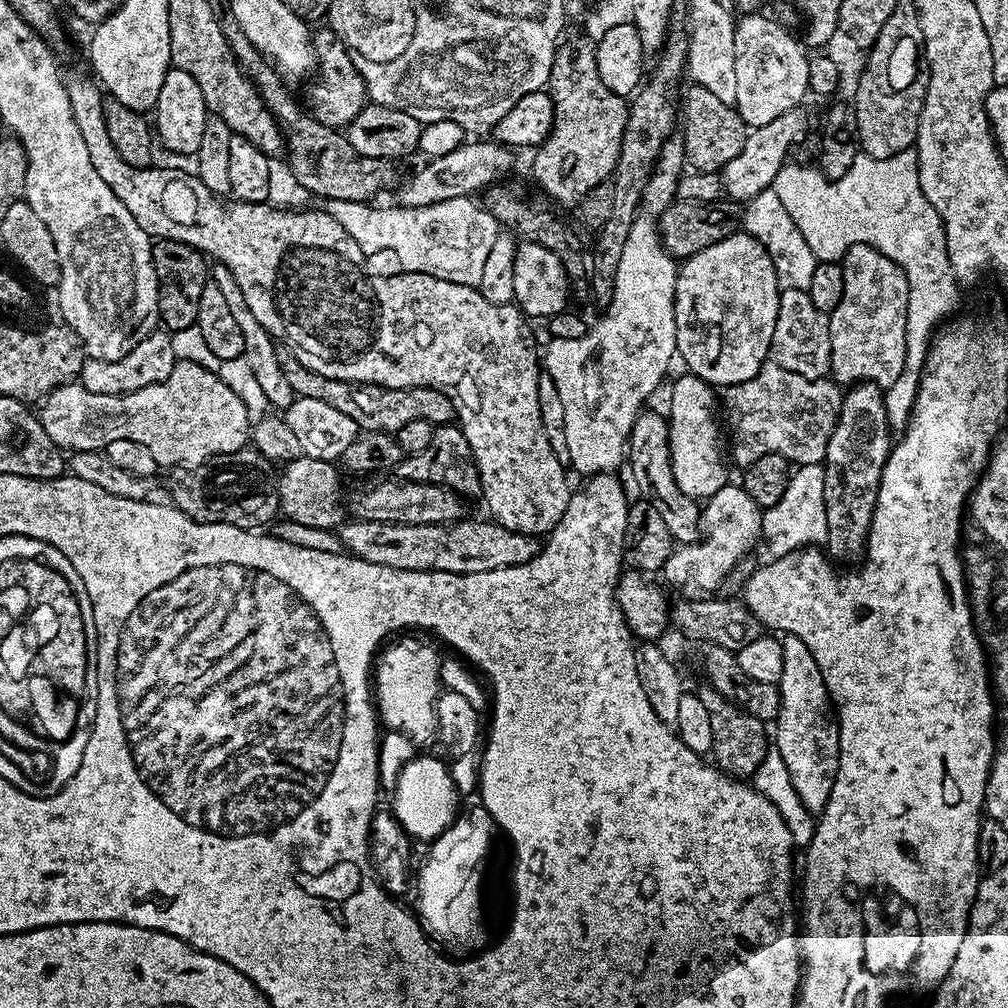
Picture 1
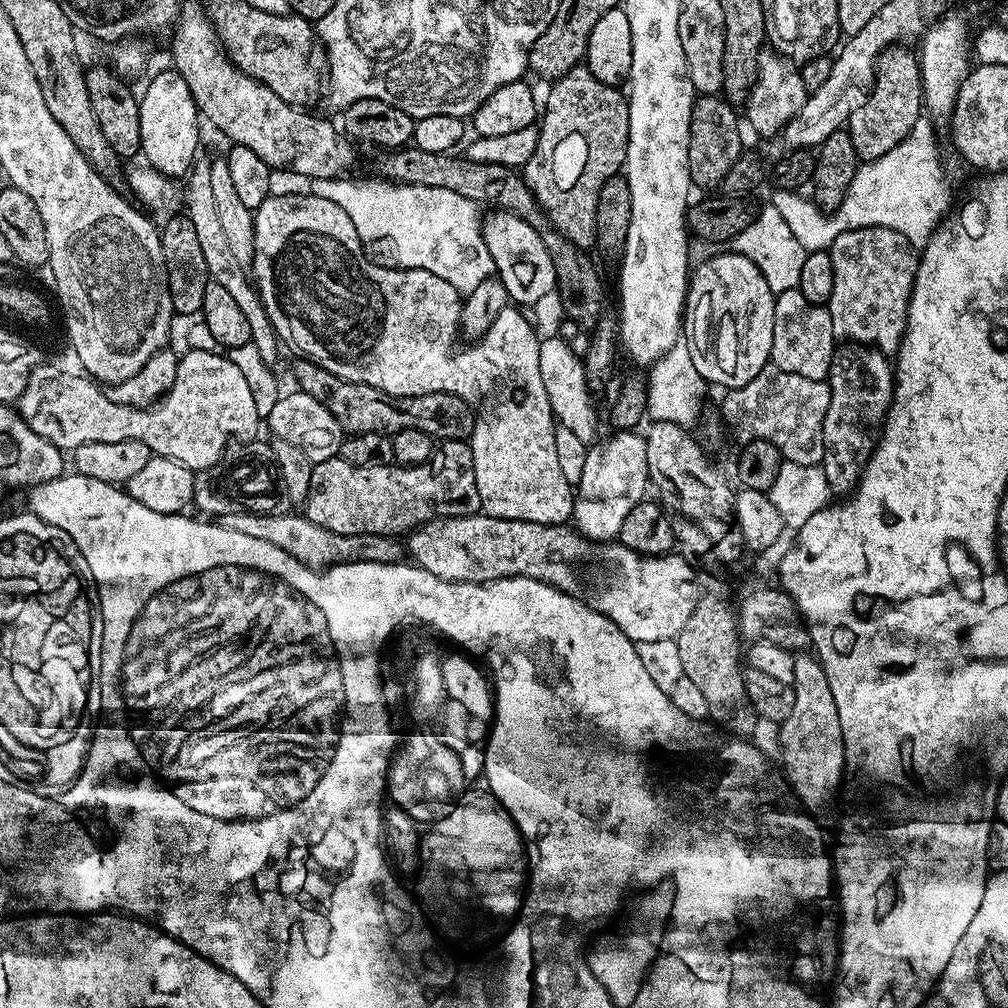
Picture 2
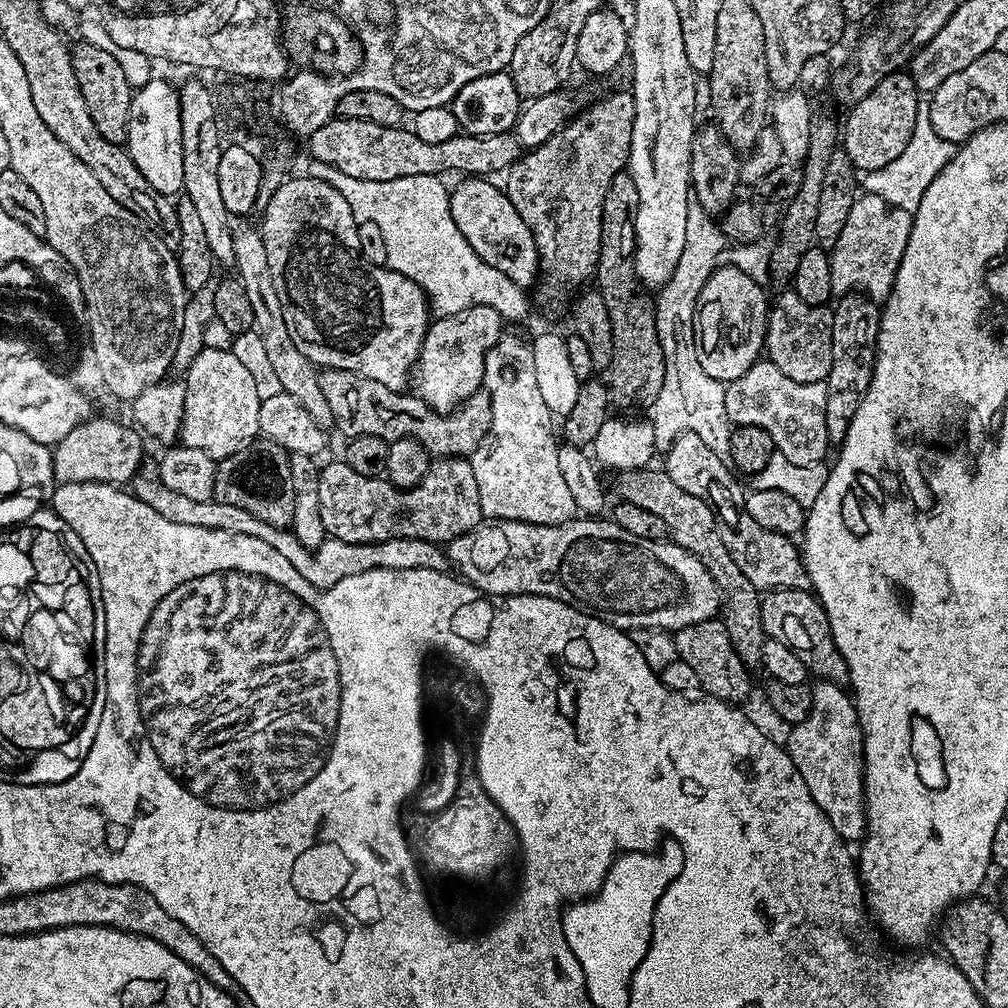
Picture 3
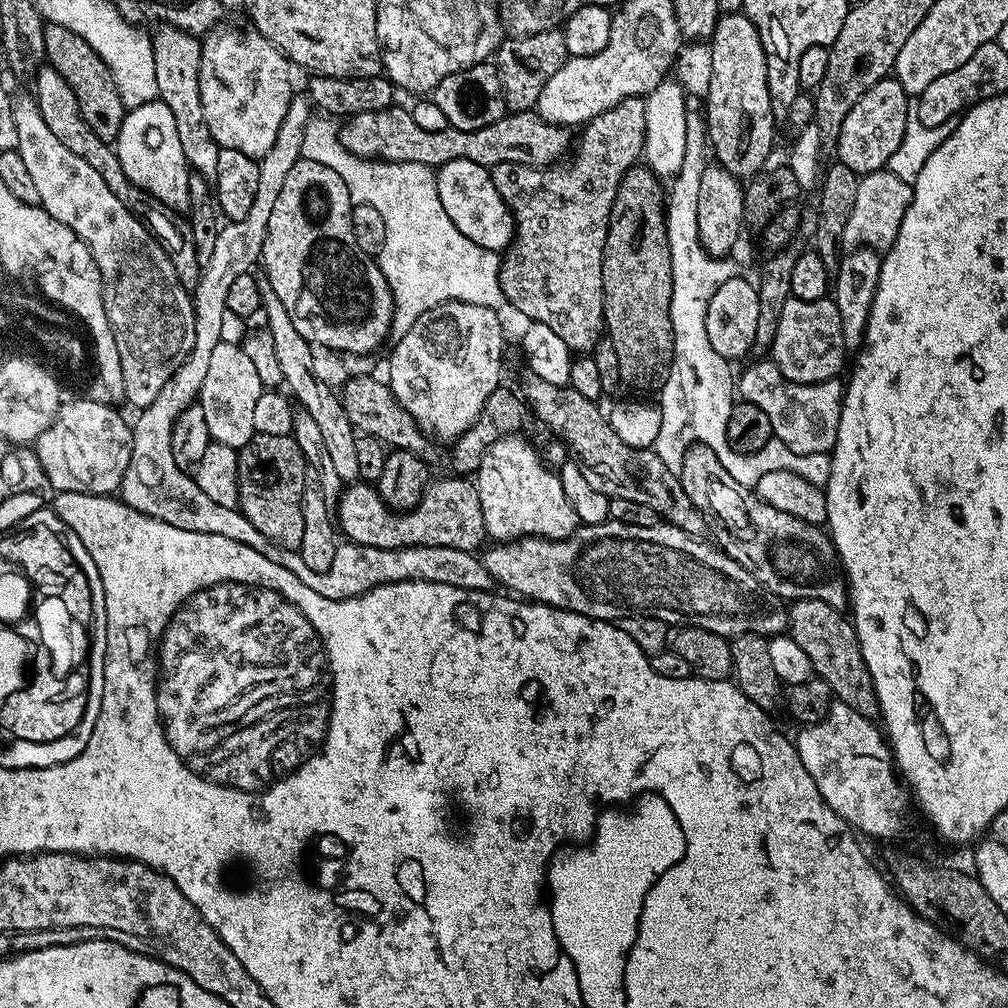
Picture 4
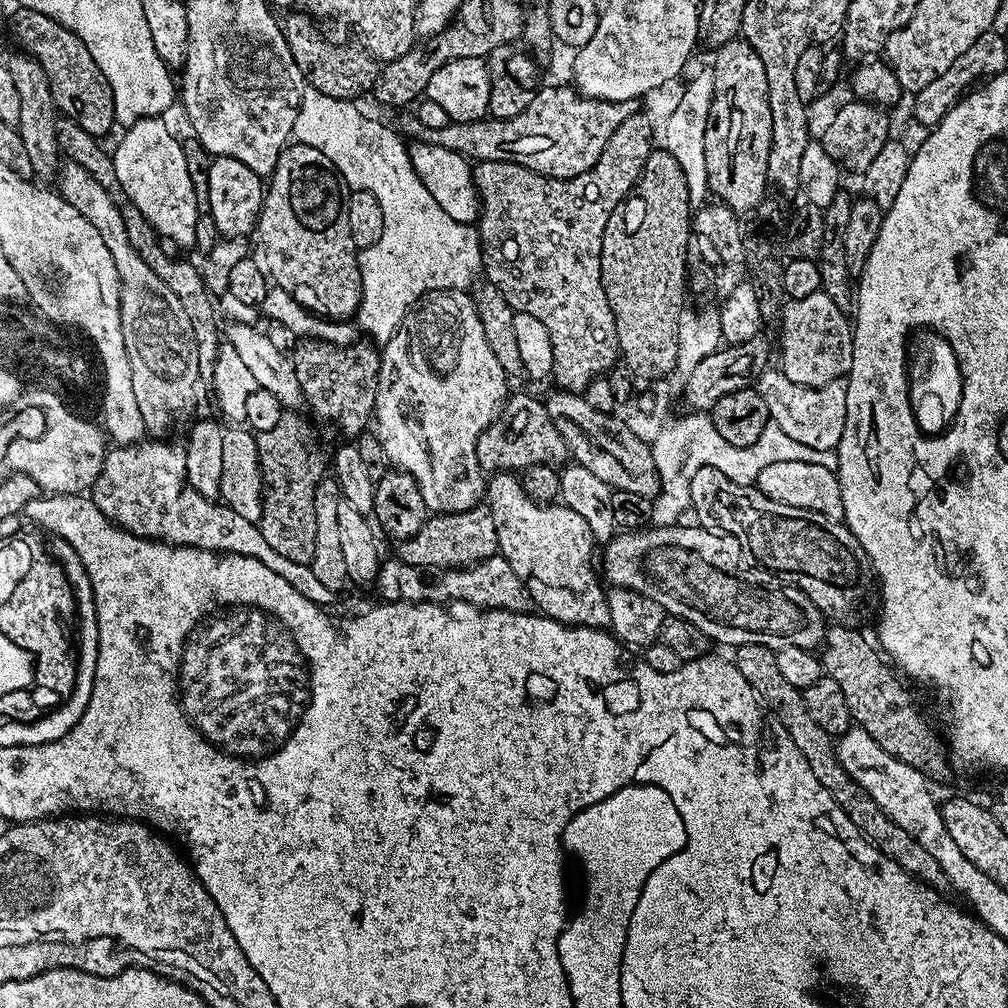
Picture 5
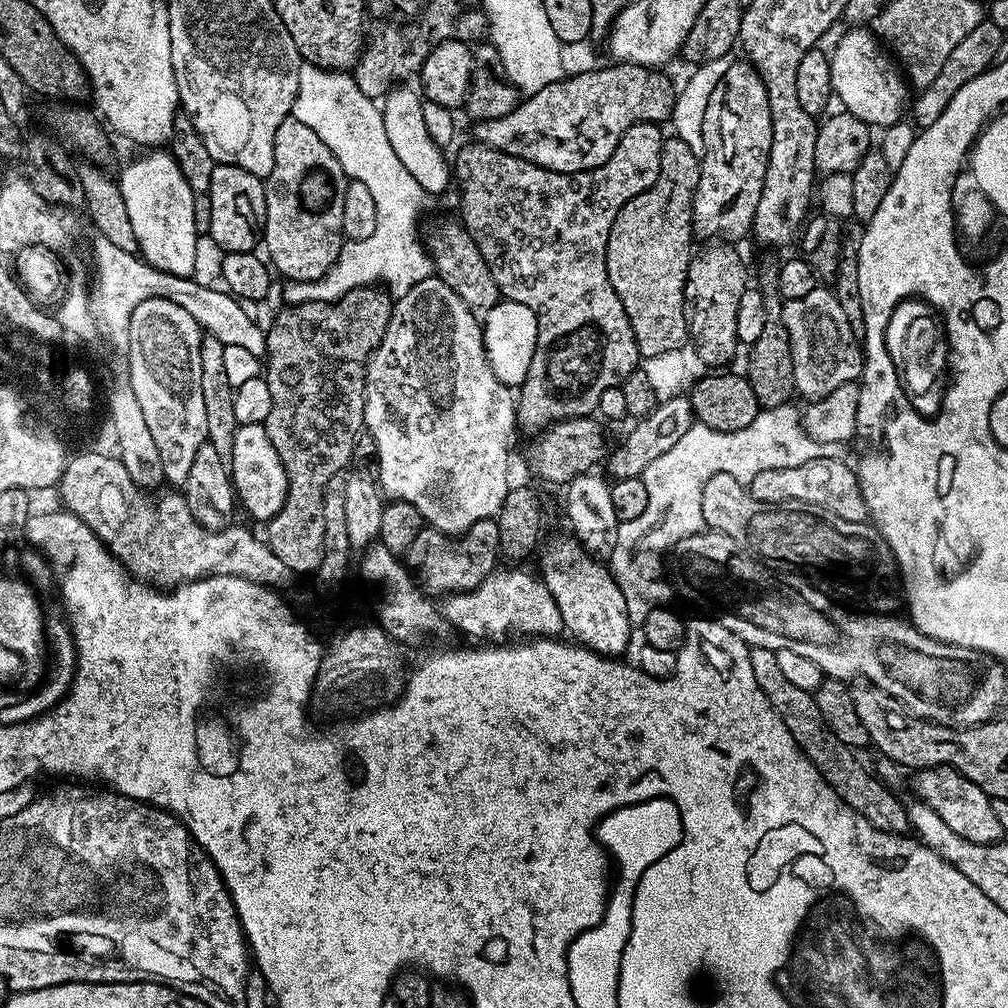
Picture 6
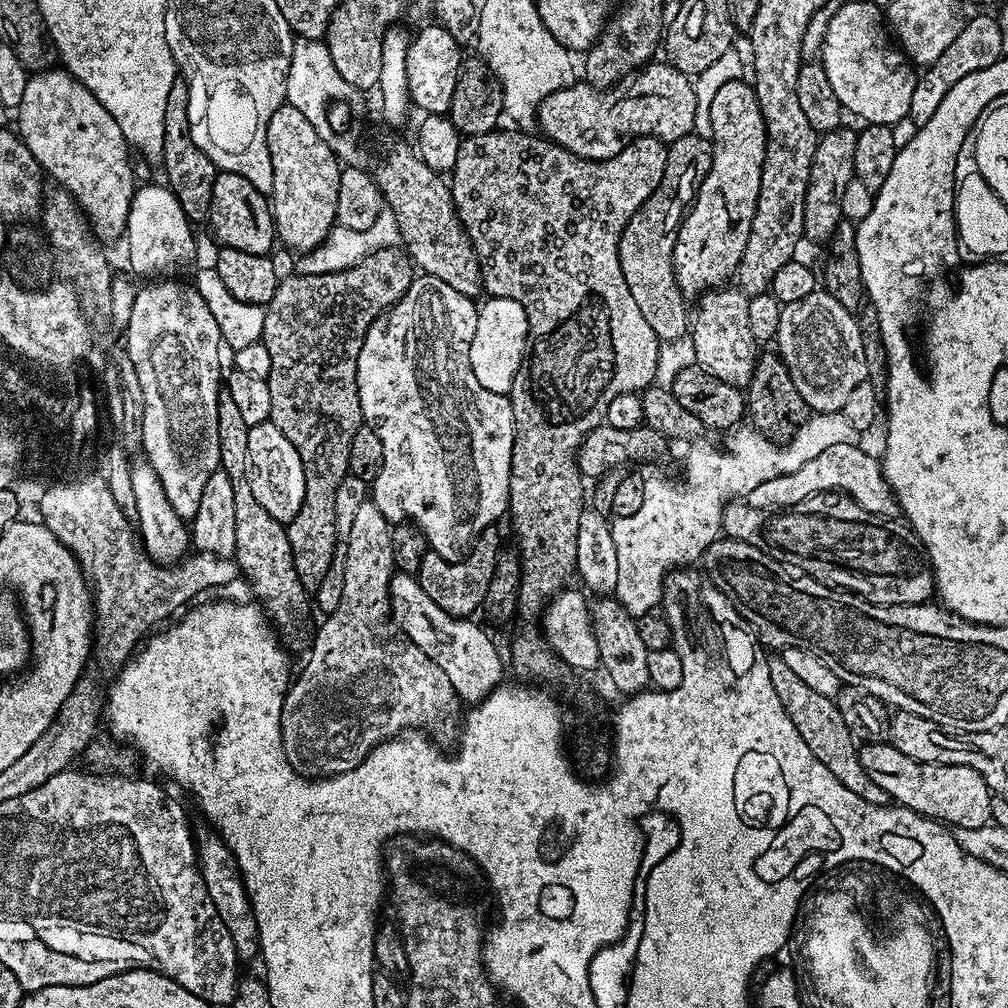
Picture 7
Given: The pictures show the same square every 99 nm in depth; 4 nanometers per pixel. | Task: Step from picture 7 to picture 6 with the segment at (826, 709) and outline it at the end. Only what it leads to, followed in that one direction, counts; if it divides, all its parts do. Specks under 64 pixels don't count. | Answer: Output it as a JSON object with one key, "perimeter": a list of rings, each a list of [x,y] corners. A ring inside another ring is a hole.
{"perimeter":[[[752,648],[750,666],[754,670],[754,679],[758,681],[762,694],[766,694],[770,706],[774,706],[778,718],[782,718],[786,730],[790,730],[796,745],[800,747],[808,761],[816,767],[816,771],[822,774],[822,778],[831,786],[834,794],[838,794],[838,798],[842,798],[846,806],[862,814],[862,818],[866,818],[870,826],[883,832],[907,833],[910,825],[905,801],[900,801],[882,781],[875,780],[860,765],[859,758],[855,756],[857,753],[840,742],[831,732],[828,724],[823,720],[822,711],[816,705],[815,695],[801,690],[799,686],[793,686],[782,675],[776,653],[771,652],[769,648]]]}

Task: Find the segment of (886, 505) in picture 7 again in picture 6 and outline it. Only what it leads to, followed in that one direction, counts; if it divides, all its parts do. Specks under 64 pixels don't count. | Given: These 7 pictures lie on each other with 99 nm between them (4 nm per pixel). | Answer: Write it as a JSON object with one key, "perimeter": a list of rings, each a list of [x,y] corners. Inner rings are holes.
{"perimeter":[[[818,456],[814,457],[813,460],[803,462],[800,466],[793,466],[789,469],[765,470],[762,474],[758,474],[753,481],[750,481],[746,487],[752,496],[758,498],[758,502],[765,506],[781,504],[782,502],[798,502],[799,504],[822,506],[826,510],[838,514],[838,518],[846,518],[846,522],[863,524],[869,519],[868,507],[862,498],[860,479],[856,477],[855,467],[851,463],[848,464],[844,460],[836,460],[834,457]]]}

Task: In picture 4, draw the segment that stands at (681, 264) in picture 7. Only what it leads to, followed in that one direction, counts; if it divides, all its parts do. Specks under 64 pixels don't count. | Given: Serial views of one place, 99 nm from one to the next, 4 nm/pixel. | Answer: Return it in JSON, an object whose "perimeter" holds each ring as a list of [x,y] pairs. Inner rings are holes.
{"perimeter":[[[743,11],[725,12],[716,22],[710,45],[713,61],[706,97],[707,143],[715,163],[738,178],[751,178],[765,171],[778,127],[766,82],[768,67],[762,38]]]}

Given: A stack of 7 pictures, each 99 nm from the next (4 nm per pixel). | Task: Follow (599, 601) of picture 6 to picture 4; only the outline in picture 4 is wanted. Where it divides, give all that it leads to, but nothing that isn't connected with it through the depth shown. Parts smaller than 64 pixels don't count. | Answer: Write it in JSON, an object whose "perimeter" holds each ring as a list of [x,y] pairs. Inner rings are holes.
{"perimeter":[[[520,434],[504,436],[484,449],[480,468],[474,474],[485,533],[496,542],[527,536],[564,540],[578,527],[574,506],[570,506],[566,490],[562,490],[559,475],[545,468],[541,453],[522,437]]]}

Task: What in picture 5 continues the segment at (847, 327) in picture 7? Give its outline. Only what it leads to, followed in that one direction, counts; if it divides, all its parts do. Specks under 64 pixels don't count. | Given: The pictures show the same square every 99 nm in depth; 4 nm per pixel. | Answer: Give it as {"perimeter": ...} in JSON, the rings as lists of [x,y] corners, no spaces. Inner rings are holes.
{"perimeter":[[[819,291],[806,298],[788,300],[780,313],[780,371],[807,388],[826,386],[826,382],[847,377],[852,365],[852,329],[849,317],[825,292]]]}

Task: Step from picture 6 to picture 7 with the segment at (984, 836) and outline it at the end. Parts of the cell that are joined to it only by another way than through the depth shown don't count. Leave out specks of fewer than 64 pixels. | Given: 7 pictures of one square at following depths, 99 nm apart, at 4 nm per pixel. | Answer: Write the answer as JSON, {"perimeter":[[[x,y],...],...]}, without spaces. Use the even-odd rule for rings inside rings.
{"perimeter":[[[890,742],[872,743],[865,743],[859,749],[862,766],[866,774],[870,774],[870,778],[874,778],[874,782],[878,782],[878,786],[882,786],[882,790],[886,790],[886,794],[899,807],[939,820],[941,824],[953,829],[980,828],[991,821],[993,793],[989,792],[978,770],[970,770],[970,766],[917,762],[914,758],[906,758],[906,754],[902,754],[902,750]]]}

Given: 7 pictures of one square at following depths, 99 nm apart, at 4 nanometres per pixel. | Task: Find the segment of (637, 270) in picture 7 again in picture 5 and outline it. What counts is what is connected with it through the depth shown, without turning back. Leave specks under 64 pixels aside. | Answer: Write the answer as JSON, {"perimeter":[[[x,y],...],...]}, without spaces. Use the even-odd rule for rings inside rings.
{"perimeter":[[[666,148],[655,149],[650,158],[646,158],[638,191],[629,195],[628,199],[614,210],[614,214],[610,214],[610,222],[604,231],[600,255],[602,290],[606,290],[606,298],[614,314],[623,367],[637,381],[640,379],[660,382],[665,379],[663,376],[668,371],[672,372],[676,368],[679,318],[686,308],[684,292],[686,293],[688,236],[692,232],[693,211],[682,167],[674,158],[674,154]]]}

